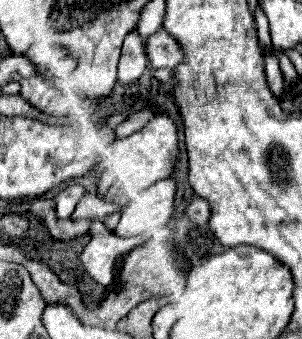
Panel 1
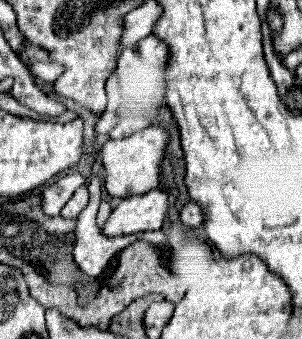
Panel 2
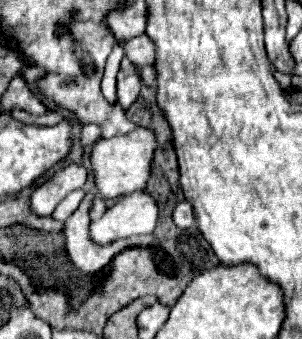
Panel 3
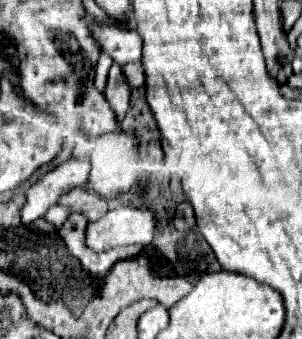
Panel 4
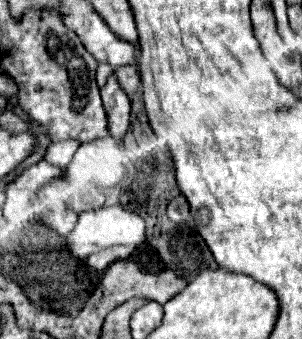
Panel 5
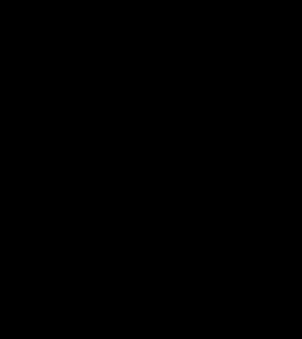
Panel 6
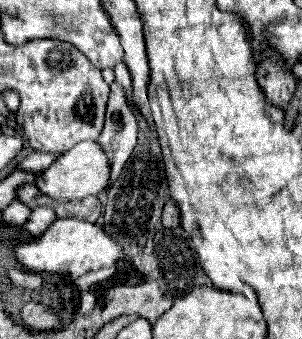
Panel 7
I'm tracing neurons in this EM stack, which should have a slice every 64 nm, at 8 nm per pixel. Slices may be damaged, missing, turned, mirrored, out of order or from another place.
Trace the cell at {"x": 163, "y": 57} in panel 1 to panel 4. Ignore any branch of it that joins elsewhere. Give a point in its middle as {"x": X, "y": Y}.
{"x": 125, "y": 47}

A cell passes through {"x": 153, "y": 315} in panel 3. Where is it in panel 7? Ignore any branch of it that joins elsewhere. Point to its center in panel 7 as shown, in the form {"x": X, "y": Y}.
{"x": 137, "y": 336}

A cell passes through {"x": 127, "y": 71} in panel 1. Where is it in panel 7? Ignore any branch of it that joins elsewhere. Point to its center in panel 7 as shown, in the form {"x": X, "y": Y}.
{"x": 118, "y": 138}

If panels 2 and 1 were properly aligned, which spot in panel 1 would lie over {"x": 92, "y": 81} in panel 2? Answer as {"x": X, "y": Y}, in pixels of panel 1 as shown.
{"x": 89, "y": 77}

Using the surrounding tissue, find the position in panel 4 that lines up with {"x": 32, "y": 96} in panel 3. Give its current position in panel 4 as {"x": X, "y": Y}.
{"x": 26, "y": 94}

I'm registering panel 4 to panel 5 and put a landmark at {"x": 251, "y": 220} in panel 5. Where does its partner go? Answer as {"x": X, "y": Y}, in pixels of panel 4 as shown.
{"x": 252, "y": 225}

